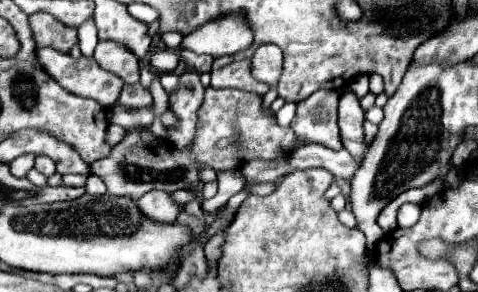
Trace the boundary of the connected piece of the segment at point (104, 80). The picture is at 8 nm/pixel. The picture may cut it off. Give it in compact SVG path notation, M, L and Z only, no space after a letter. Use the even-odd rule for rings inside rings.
M51 46L39 48L39 50L37 50L37 56L39 56L39 62L41 62L41 66L45 68L45 72L47 72L53 80L57 80L63 88L67 88L69 92L81 94L81 96L85 96L85 98L93 98L93 100L101 102L103 106L111 106L111 104L117 102L117 98L119 98L119 94L121 94L121 88L123 88L123 80L121 80L117 74L103 70L93 58L81 56L83 68L79 68L79 66L77 66L77 60L75 60L71 54L61 52L61 50L55 50L55 48L51 48Z

